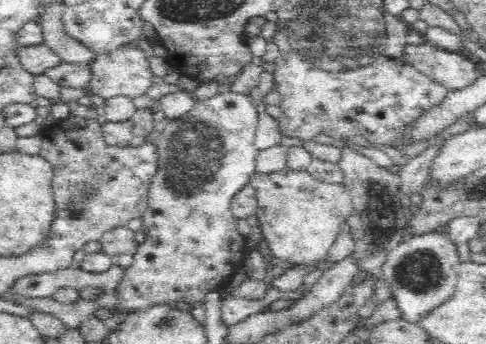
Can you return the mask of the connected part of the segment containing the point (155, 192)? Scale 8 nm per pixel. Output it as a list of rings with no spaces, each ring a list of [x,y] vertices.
[[[226,92],[224,94],[218,93],[215,96],[206,100],[199,100],[195,107],[187,115],[170,121],[161,135],[156,140],[156,146],[159,153],[159,172],[151,180],[148,190],[148,207],[143,211],[140,218],[143,220],[142,230],[145,232],[145,242],[139,244],[132,254],[131,265],[122,269],[119,283],[113,289],[116,298],[116,303],[112,305],[109,310],[113,313],[128,313],[143,312],[158,304],[173,305],[175,302],[185,302],[189,304],[204,303],[207,293],[211,291],[219,291],[224,284],[225,279],[233,275],[235,271],[239,271],[242,267],[243,260],[247,255],[246,239],[239,229],[237,229],[237,221],[231,210],[231,205],[235,195],[250,184],[251,177],[256,173],[256,160],[260,153],[254,146],[255,130],[257,128],[258,113],[253,106],[247,94],[240,94],[237,92]]]

